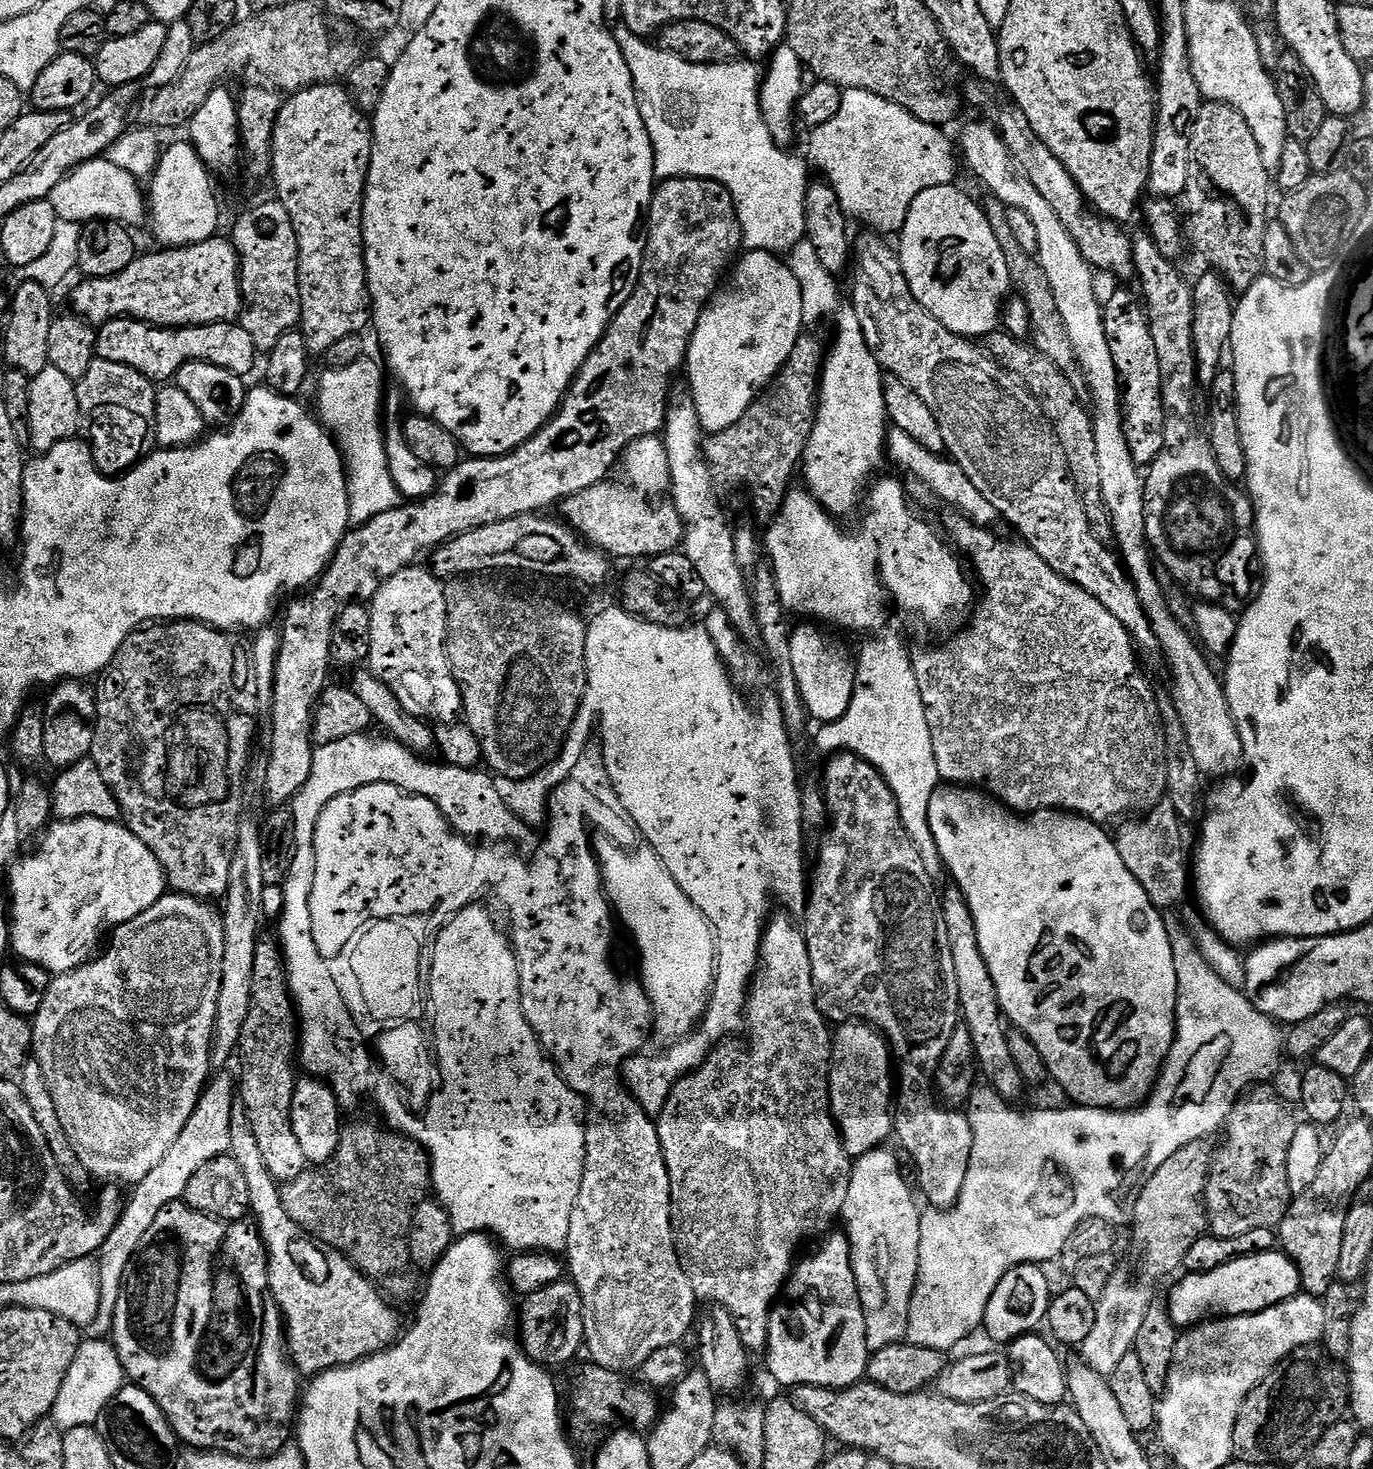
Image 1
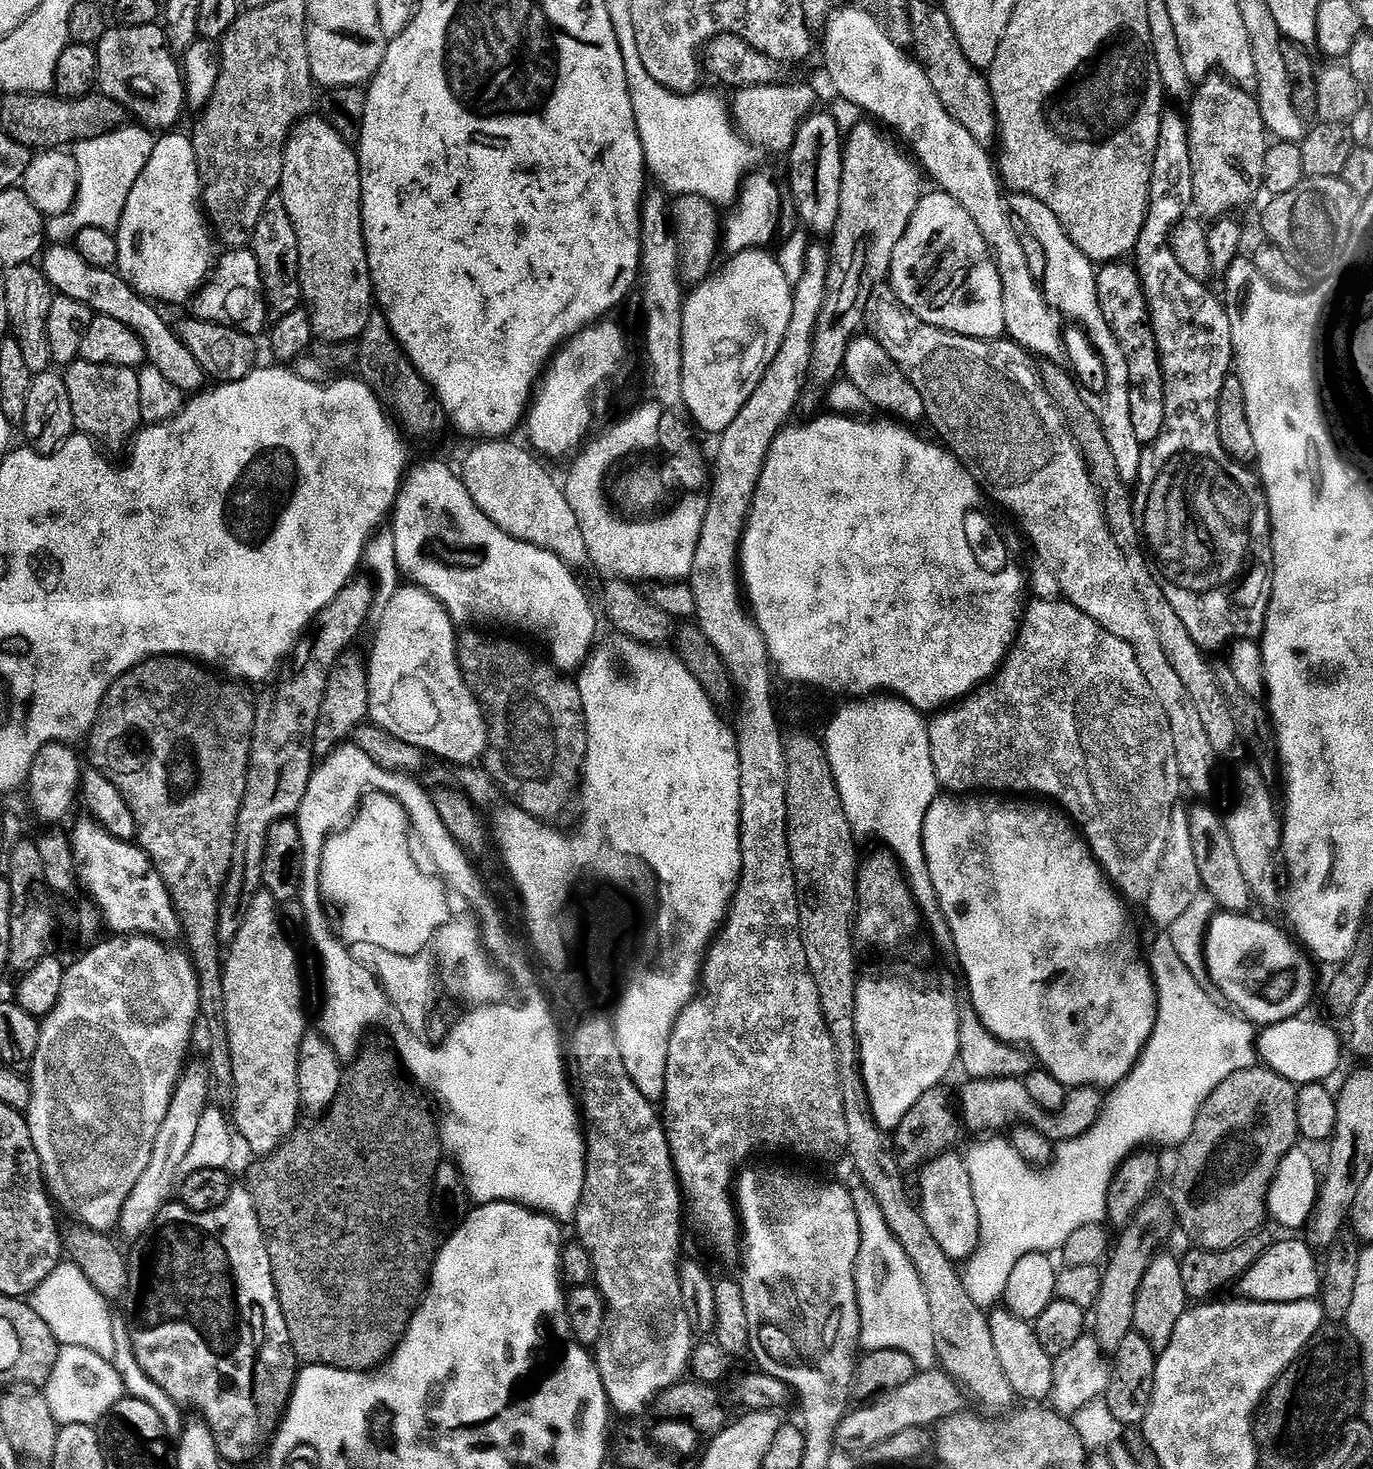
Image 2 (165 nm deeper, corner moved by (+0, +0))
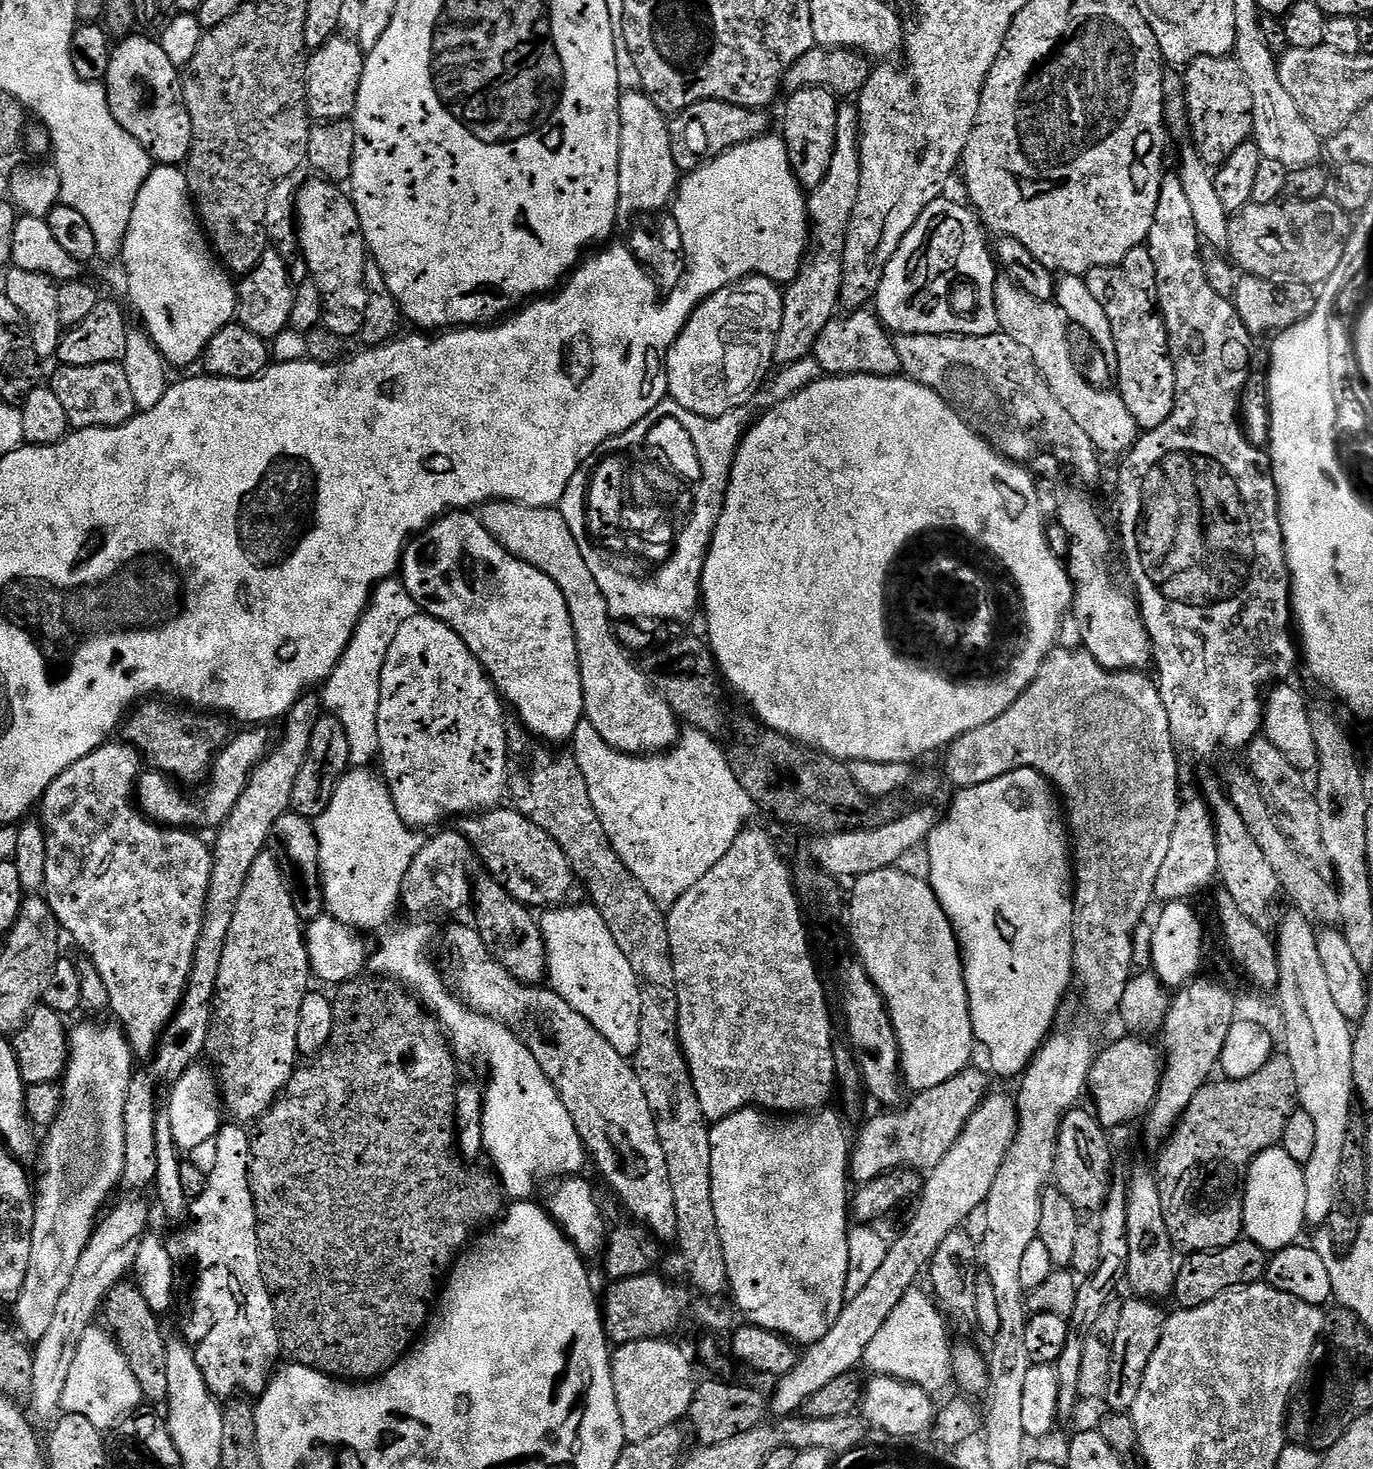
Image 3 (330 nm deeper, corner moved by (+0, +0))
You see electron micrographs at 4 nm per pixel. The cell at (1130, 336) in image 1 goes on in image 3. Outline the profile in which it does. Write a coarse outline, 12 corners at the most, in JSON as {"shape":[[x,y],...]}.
{"shape":[[1147,246],[1090,270],[1137,429],[1174,410],[1176,375]]}

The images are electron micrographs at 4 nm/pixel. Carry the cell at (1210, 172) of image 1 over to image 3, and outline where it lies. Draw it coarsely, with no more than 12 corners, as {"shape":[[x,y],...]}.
{"shape":[[1232,56],[1187,65],[1191,143],[1209,169],[1253,139],[1254,94]]}

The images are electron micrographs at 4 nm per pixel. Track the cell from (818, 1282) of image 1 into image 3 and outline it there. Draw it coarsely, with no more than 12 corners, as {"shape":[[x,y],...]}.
{"shape":[[827,1112],[710,1128],[747,1323],[797,1346],[846,1303],[850,1136]]}

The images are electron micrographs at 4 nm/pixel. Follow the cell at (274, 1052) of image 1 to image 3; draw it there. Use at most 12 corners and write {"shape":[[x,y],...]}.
{"shape":[[271,851],[226,934],[204,1047],[233,1121],[298,1067],[305,929]]}

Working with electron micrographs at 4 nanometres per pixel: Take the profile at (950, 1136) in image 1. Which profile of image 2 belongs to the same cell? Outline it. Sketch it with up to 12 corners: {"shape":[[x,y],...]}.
{"shape":[[934,1159],[919,1173],[918,1208],[953,1262],[980,1245],[967,1163]]}

